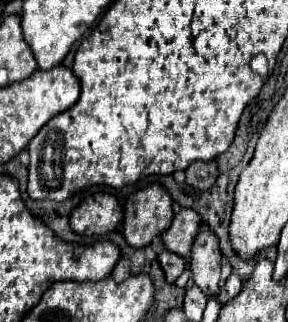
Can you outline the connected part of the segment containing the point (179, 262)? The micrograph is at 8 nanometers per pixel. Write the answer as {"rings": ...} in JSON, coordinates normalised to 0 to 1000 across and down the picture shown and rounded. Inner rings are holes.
{"rings":[[[566,776],[566,783],[552,789],[552,814],[559,814],[559,832],[573,839],[580,870],[587,870],[594,882],[628,857],[628,845],[635,845],[642,826],[649,826],[649,807],[635,807],[622,789],[601,789],[601,783],[587,783],[587,776]]]}

